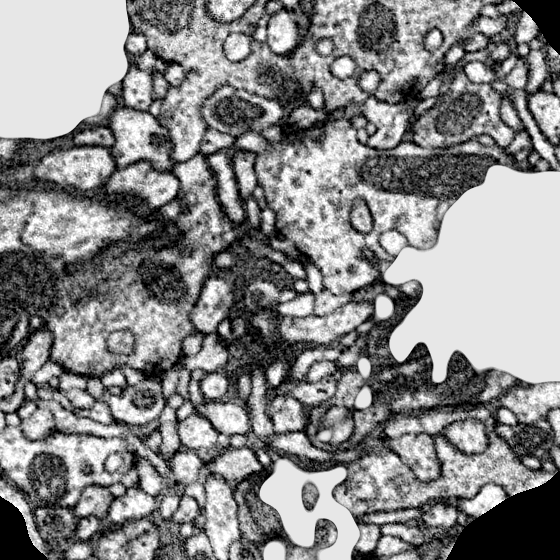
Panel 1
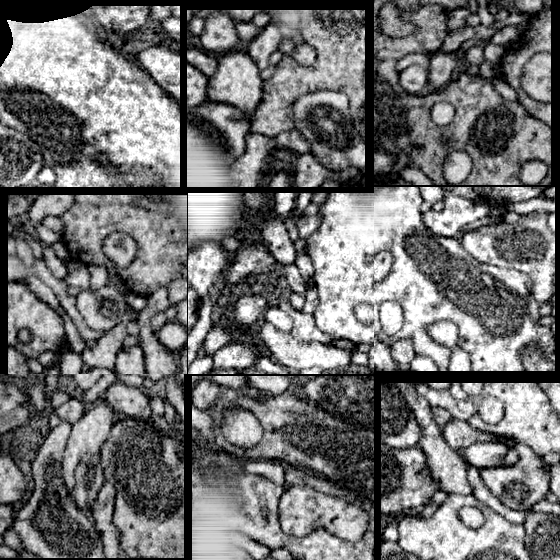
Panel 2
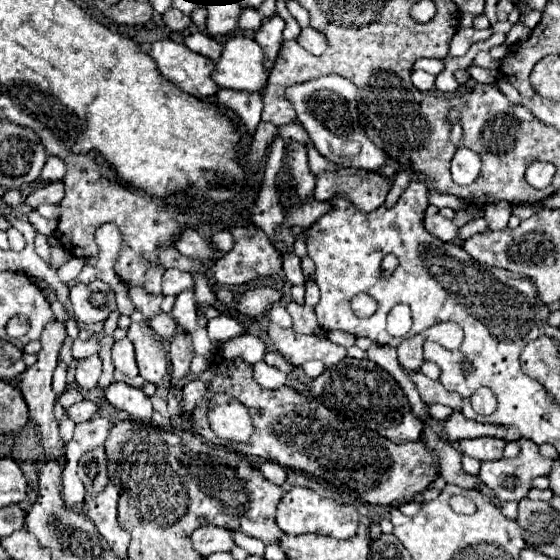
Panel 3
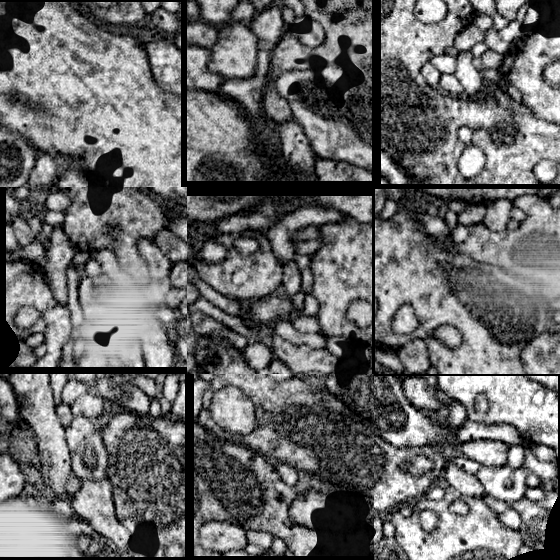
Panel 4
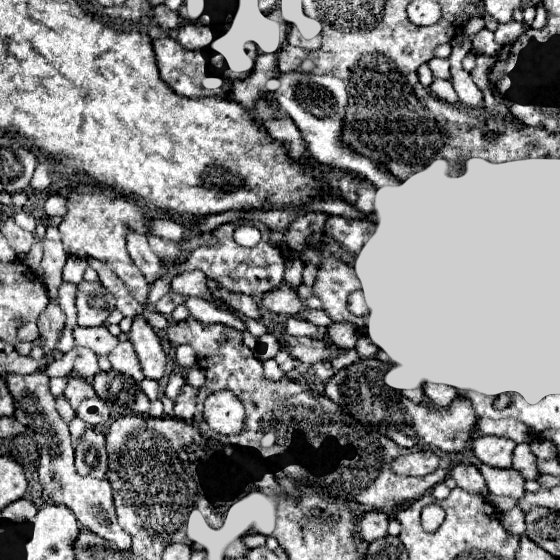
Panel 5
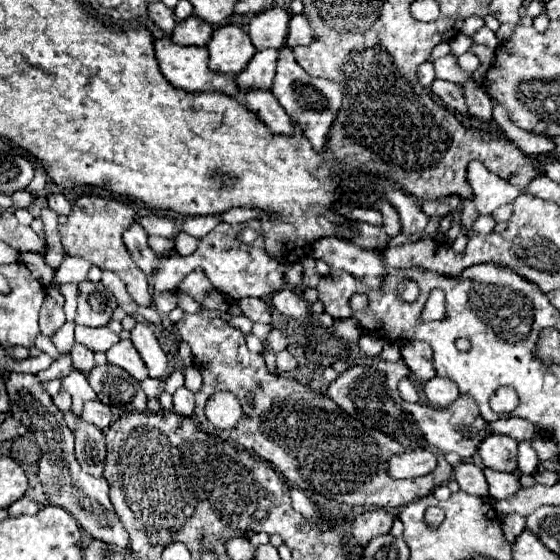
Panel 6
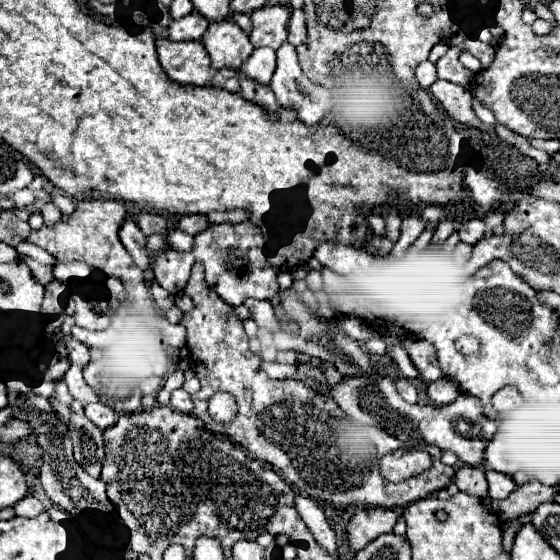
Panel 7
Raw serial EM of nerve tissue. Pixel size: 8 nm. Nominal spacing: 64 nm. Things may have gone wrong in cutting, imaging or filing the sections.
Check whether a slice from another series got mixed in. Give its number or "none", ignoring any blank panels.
none

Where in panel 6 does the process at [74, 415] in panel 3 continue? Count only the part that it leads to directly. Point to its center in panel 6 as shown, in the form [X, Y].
[100, 415]

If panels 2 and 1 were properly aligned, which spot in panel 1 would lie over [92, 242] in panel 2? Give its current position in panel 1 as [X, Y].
[94, 357]

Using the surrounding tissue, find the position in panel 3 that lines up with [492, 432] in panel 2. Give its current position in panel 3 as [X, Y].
[485, 423]

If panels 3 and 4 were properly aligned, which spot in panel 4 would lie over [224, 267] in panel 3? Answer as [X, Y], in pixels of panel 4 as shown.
[222, 276]

